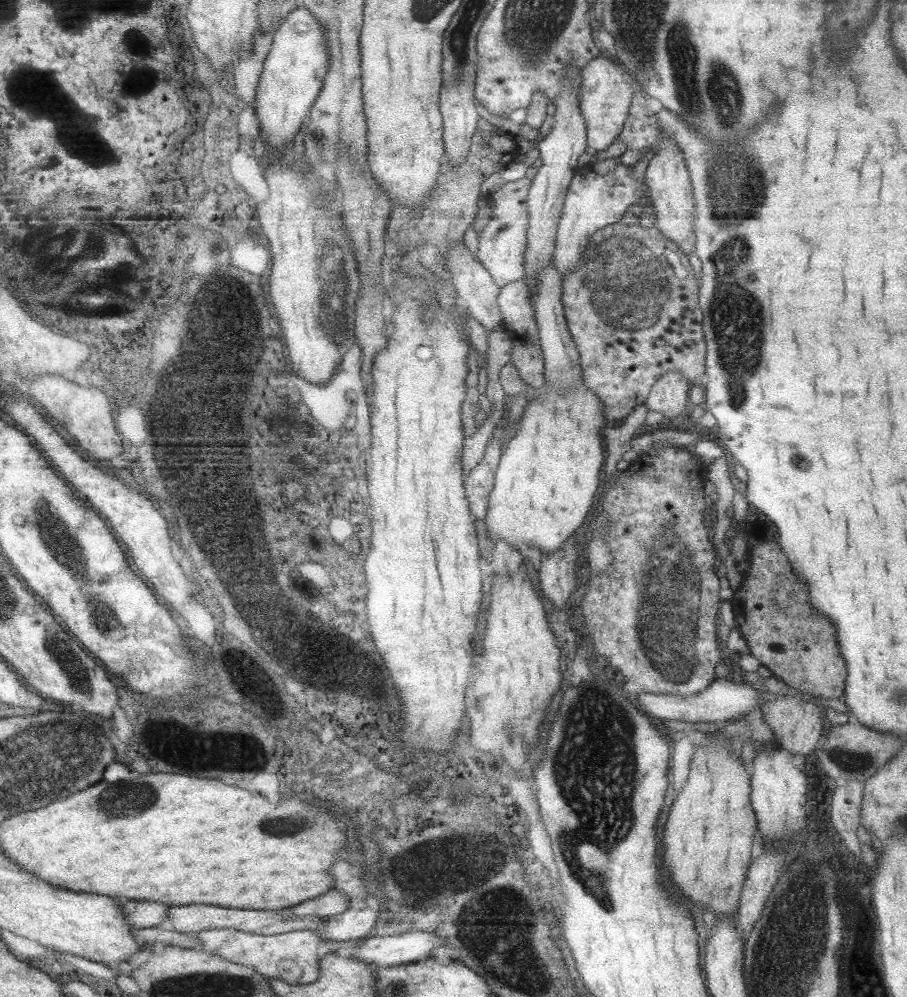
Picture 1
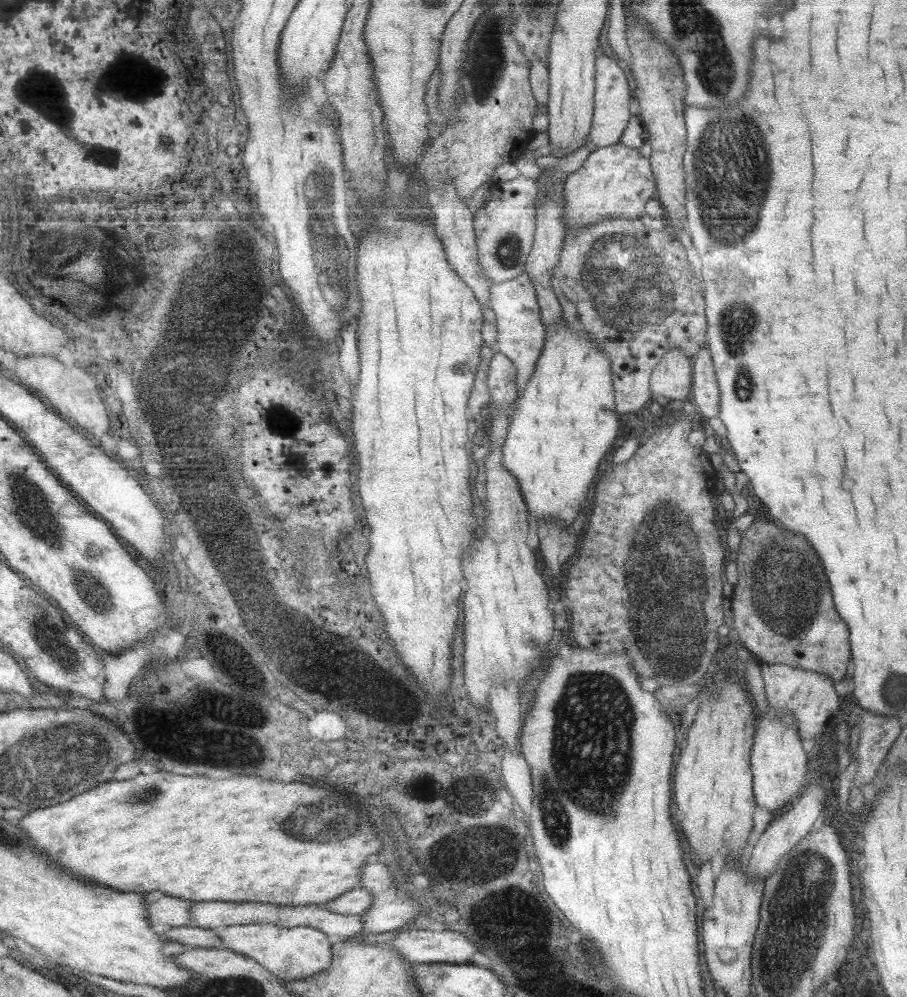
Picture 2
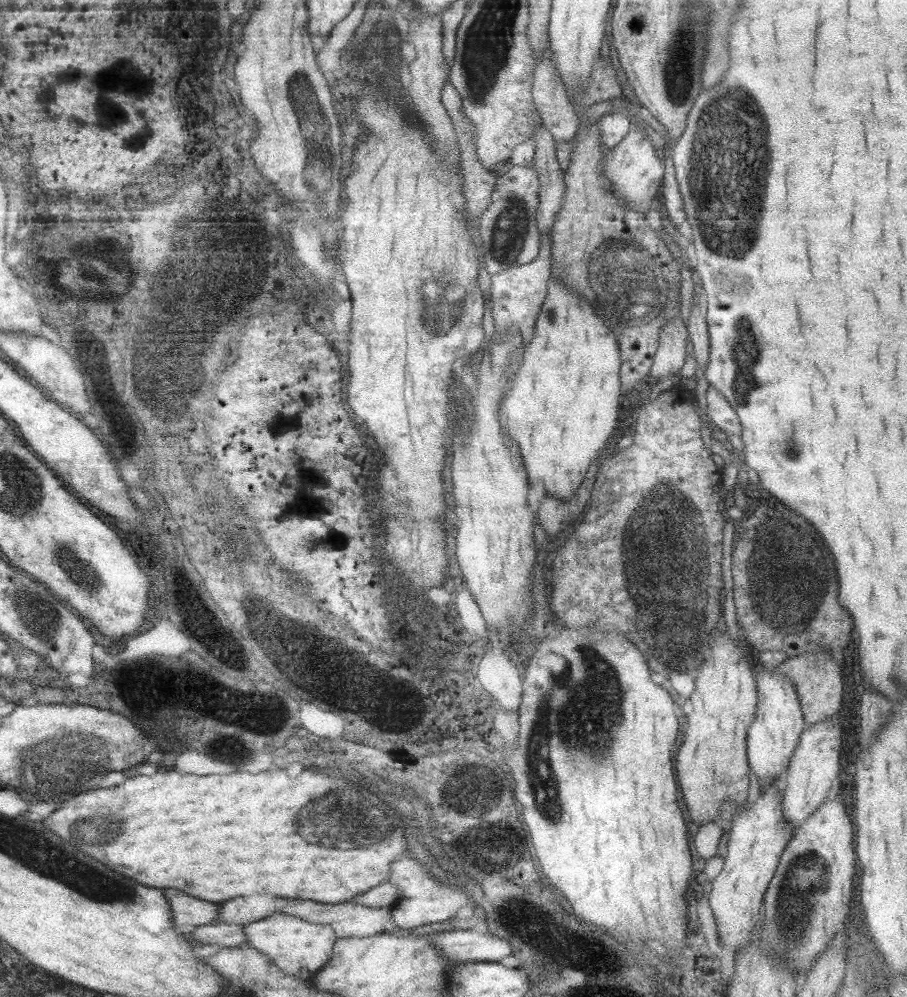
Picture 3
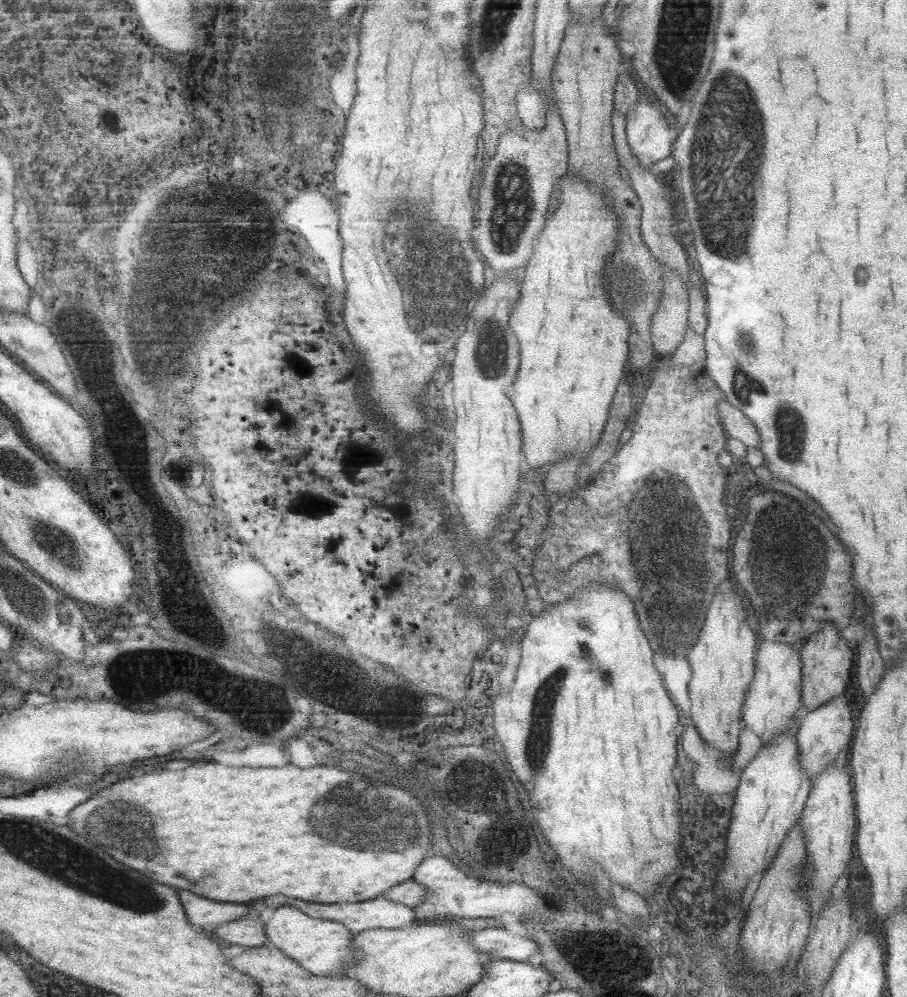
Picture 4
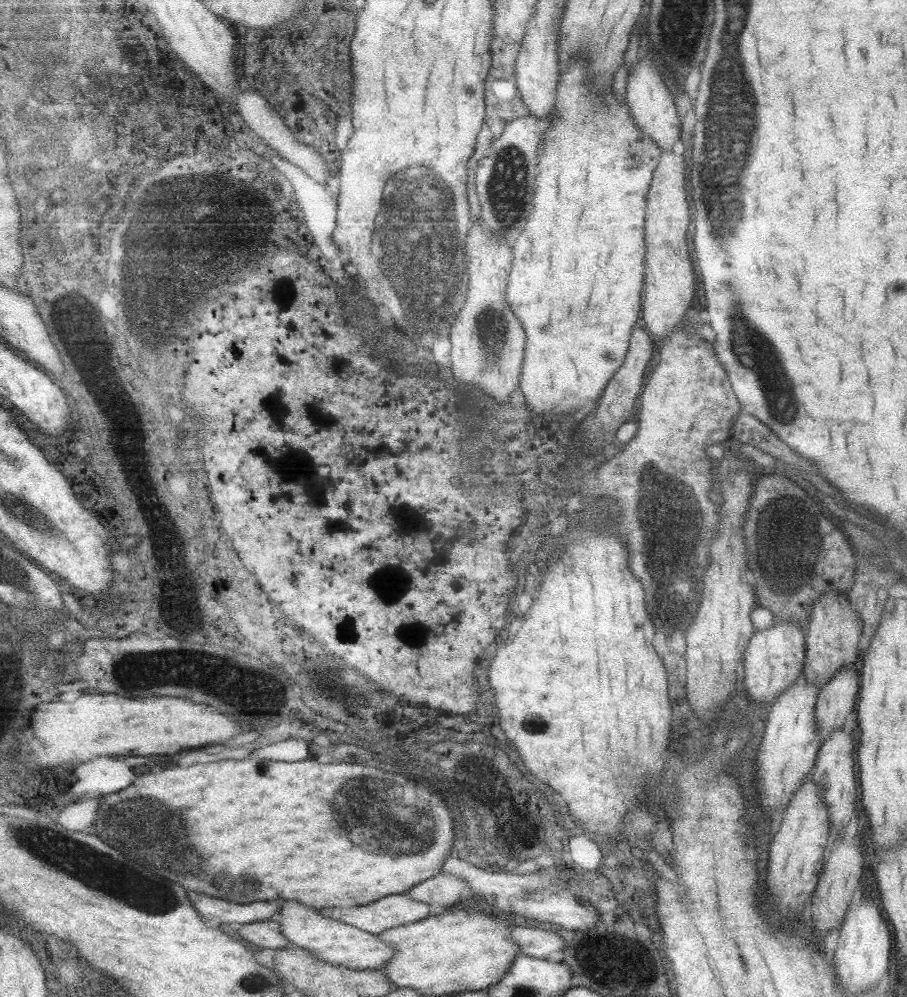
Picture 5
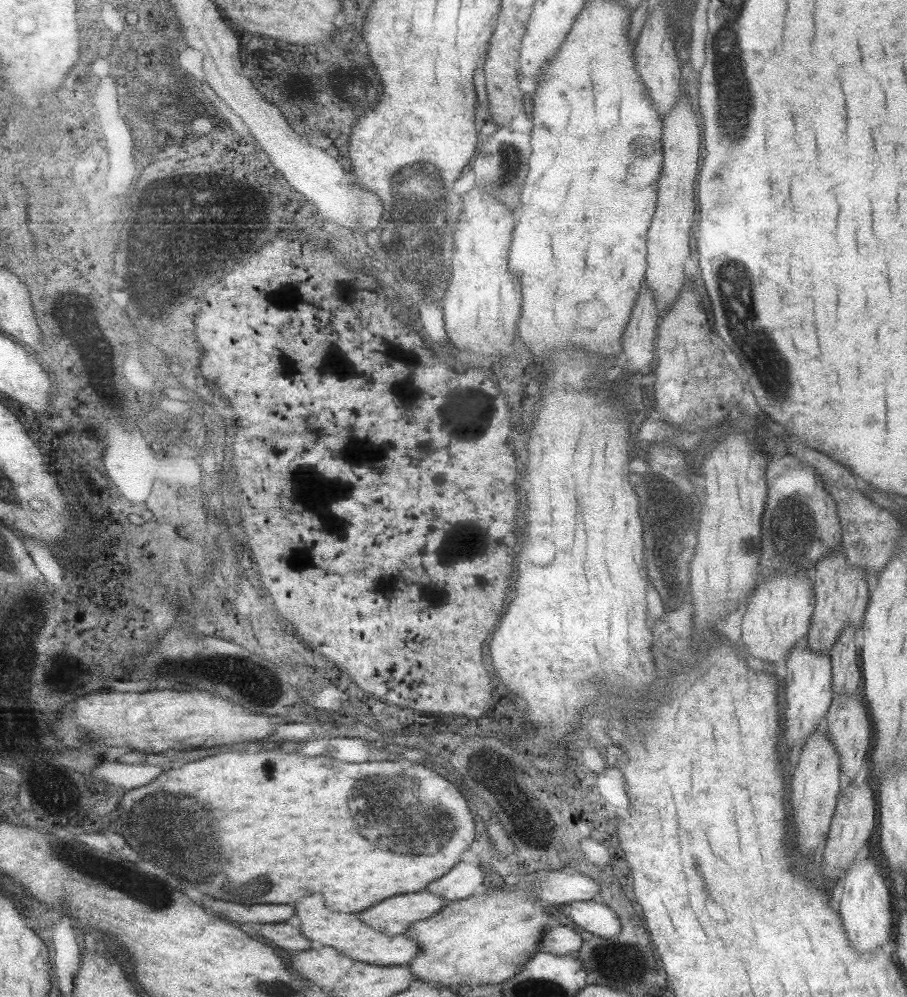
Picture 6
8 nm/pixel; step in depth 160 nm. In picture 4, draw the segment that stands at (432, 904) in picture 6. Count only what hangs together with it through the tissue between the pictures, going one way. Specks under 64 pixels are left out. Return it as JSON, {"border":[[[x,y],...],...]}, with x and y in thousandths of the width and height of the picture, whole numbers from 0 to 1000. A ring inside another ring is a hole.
{"border":[[[305,897],[305,899],[299,899],[299,901],[288,901],[288,903],[277,905],[277,907],[275,907],[277,917],[275,917],[275,919],[284,921],[292,913],[297,913],[297,911],[303,913],[303,911],[316,907],[319,907],[319,909],[325,909],[325,911],[333,913],[336,917],[343,918],[345,921],[376,925],[391,939],[409,932],[444,932],[461,926],[461,924],[458,923],[458,913],[455,910],[449,909],[442,905],[433,905],[424,899],[400,905],[356,907],[334,905],[334,903],[325,903],[325,901],[316,901],[316,899],[308,899],[308,897]]]}

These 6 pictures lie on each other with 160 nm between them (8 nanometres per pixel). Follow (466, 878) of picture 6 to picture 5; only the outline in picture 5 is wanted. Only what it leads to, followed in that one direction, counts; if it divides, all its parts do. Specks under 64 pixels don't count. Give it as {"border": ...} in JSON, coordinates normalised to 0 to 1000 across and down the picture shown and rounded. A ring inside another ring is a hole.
{"border":[[[482,877],[480,880],[472,881],[470,884],[458,888],[447,897],[462,905],[471,907],[488,907],[494,911],[505,909],[505,903],[513,897],[513,893],[518,891],[516,885],[499,879],[498,877]]]}

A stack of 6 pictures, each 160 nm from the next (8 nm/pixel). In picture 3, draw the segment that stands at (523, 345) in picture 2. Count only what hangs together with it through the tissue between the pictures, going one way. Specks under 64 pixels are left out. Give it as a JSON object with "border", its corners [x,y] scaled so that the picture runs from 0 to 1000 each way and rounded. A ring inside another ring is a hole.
{"border":[[[606,233],[596,235],[595,240],[596,253],[588,263],[542,276],[541,308],[548,336],[552,338],[555,334],[559,334],[561,328],[572,328],[578,346],[585,345],[588,338],[590,338],[590,328],[592,328],[599,304],[605,296],[605,282],[609,277],[610,245]]]}

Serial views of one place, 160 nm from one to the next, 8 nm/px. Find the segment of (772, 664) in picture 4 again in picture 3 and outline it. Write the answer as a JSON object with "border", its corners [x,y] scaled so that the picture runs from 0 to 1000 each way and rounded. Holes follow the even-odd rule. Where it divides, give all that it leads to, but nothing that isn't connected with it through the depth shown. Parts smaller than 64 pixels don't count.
{"border":[[[835,668],[831,681],[835,693],[834,713],[831,723],[822,734],[821,758],[825,769],[832,777],[838,791],[841,791],[846,785],[852,785],[863,772],[867,772],[888,726],[879,695],[864,678],[850,676],[849,672]]]}

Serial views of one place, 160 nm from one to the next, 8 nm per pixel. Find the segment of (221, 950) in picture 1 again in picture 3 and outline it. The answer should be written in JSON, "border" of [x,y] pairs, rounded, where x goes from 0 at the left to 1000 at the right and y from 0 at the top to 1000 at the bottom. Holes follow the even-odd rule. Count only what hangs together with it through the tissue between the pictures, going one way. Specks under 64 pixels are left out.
{"border":[[[312,916],[270,928],[270,938],[272,949],[289,954],[312,975],[343,983],[368,959],[368,949],[375,942],[365,929],[344,927],[323,917]]]}

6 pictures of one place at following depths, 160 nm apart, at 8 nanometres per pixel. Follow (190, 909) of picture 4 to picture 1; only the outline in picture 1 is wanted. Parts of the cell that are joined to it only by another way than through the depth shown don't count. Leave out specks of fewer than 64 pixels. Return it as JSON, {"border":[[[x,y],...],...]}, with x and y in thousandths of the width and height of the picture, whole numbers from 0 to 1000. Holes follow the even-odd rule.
{"border":[[[131,901],[132,909],[139,914],[147,931],[168,931],[175,930],[185,922],[187,909],[173,907],[173,905],[151,905],[151,903],[140,903]]]}

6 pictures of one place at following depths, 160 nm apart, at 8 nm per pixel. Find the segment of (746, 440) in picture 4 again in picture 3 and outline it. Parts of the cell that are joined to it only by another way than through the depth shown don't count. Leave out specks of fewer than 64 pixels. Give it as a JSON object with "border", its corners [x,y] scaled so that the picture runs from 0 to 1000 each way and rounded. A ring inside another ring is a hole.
{"border":[[[783,385],[778,391],[777,401],[779,409],[778,417],[784,426],[797,434],[817,437],[817,426],[813,421],[810,412],[798,401],[795,394]]]}

